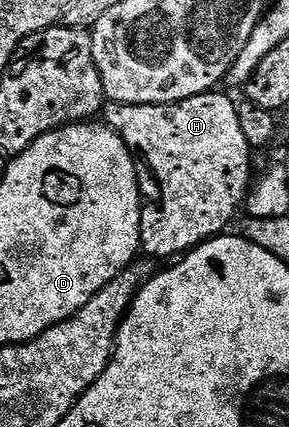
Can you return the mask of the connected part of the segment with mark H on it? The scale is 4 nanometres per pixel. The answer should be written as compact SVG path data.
M221 90L204 92L174 104L115 104L109 102L104 105L103 120L114 132L120 134L123 142L137 161L137 178L141 182L141 194L143 197L141 206L141 246L144 255L180 257L182 254L196 248L198 244L204 244L205 241L213 239L214 236L222 235L228 229L225 227L236 218L237 211L239 213L242 211L245 198L248 196L251 187L251 175L249 176L249 155L251 155L251 149L247 138L243 138L242 127L239 126L237 104L234 101L229 101L221 93Z

